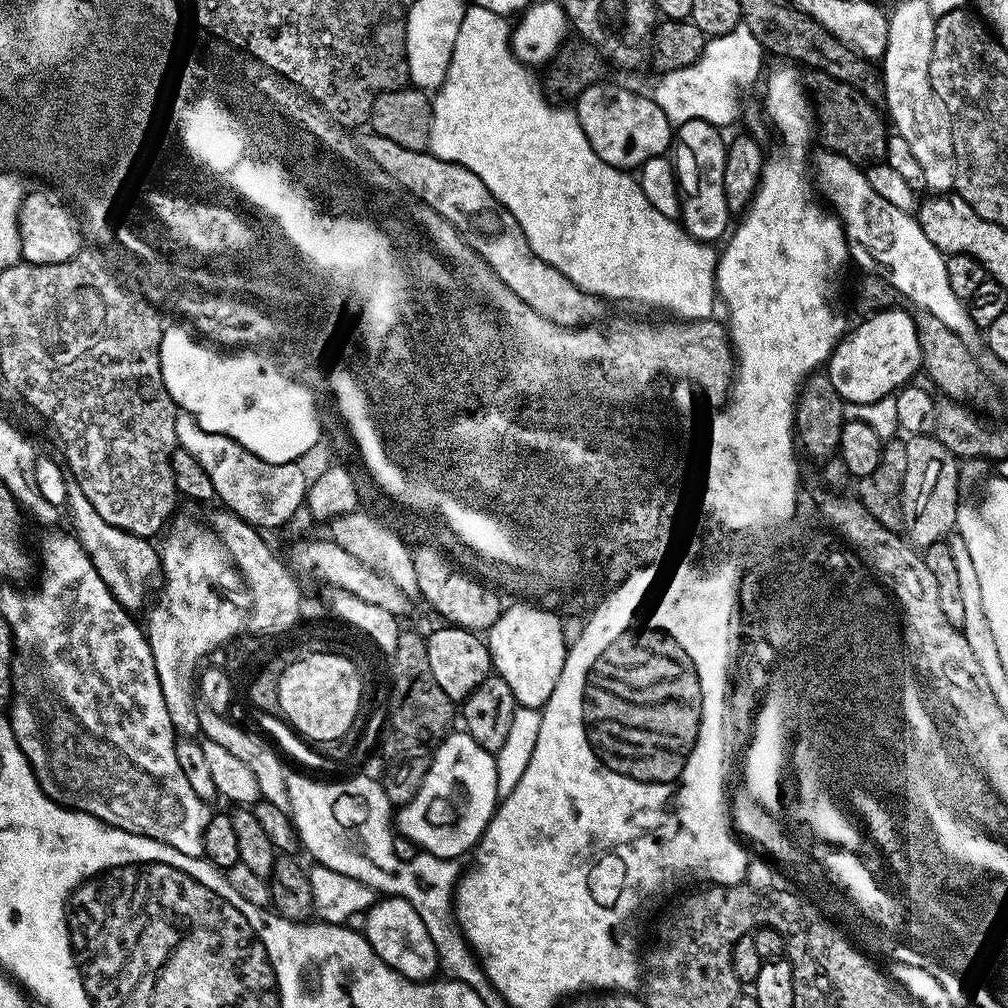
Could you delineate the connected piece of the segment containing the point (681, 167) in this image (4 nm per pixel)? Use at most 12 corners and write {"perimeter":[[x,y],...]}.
{"perimeter":[[677,125],[670,154],[680,222],[700,243],[732,219],[721,131]]}

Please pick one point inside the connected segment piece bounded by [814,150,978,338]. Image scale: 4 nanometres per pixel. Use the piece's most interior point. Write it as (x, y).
(882, 238)

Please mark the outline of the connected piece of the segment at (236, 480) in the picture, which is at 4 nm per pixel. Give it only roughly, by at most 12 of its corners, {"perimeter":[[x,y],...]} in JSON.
{"perimeter":[[176,413],[216,500],[256,529],[305,507],[296,462],[266,462]]}

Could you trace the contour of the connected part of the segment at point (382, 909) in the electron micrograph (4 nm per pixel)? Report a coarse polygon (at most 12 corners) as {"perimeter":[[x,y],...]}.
{"perimeter":[[385,895],[364,937],[399,976],[428,982],[440,959],[414,906]]}

